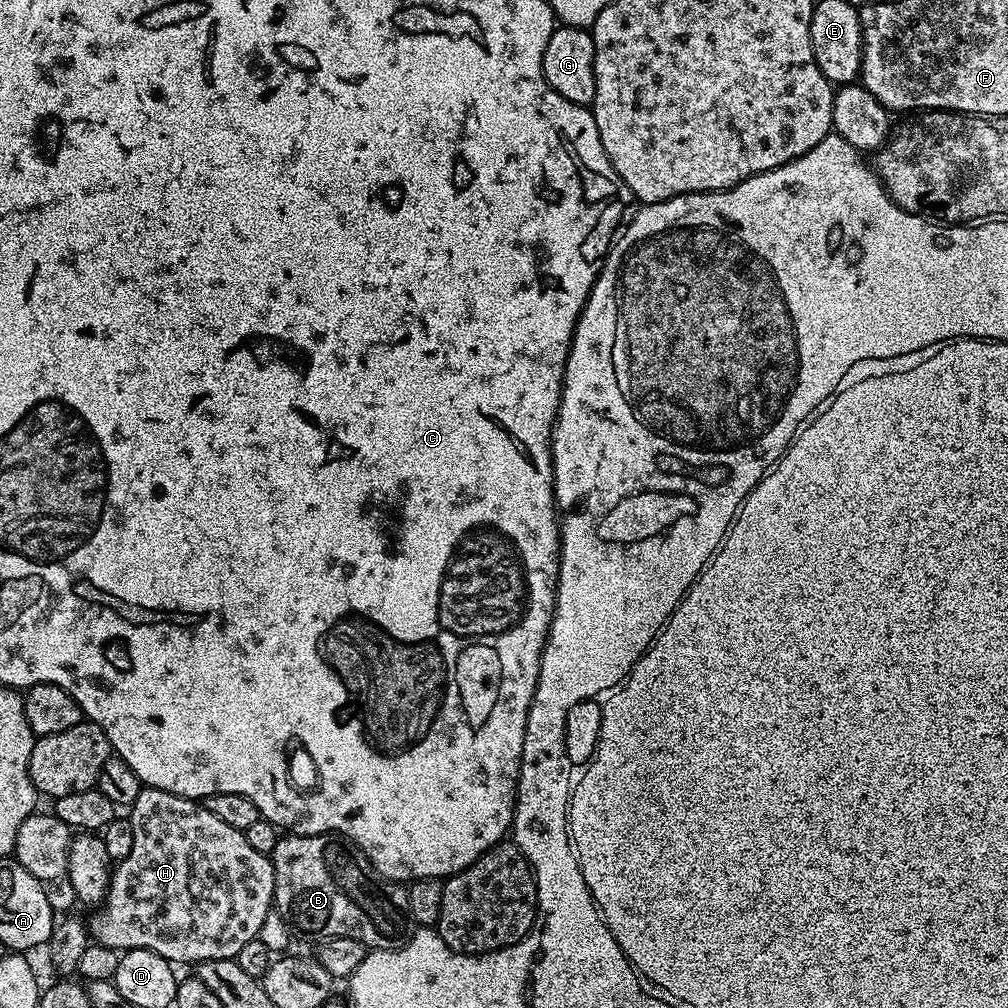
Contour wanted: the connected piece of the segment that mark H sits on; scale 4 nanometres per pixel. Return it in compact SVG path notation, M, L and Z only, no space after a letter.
M144 786L141 787L138 798L130 806L130 812L132 812L130 813L130 819L132 821L132 825L134 826L134 846L130 846L130 854L126 854L126 858L122 858L121 860L119 860L115 867L113 867L112 881L110 882L110 886L108 887L108 893L106 894L104 903L99 905L99 907L97 907L95 911L93 911L96 913L93 914L92 920L89 919L87 921L88 931L90 933L91 939L95 941L95 943L101 944L102 946L110 946L111 948L115 948L117 950L145 948L146 950L150 950L154 954L158 954L162 958L166 958L176 966L179 966L179 964L189 964L189 966L195 966L197 964L201 964L203 960L237 959L239 951L242 950L243 946L251 940L257 939L259 931L262 930L262 922L265 921L268 913L271 913L273 911L274 901L272 899L272 895L274 894L274 866L272 865L271 859L269 859L269 857L267 856L263 856L262 854L258 854L258 850L254 850L254 846L250 846L250 842L246 842L246 838L244 837L243 832L234 830L234 826L226 826L226 822L222 822L221 820L219 820L215 814L210 814L210 810L206 810L203 803L194 800L188 800L185 796L175 796L174 794L170 794L166 790L158 790L157 788Z

